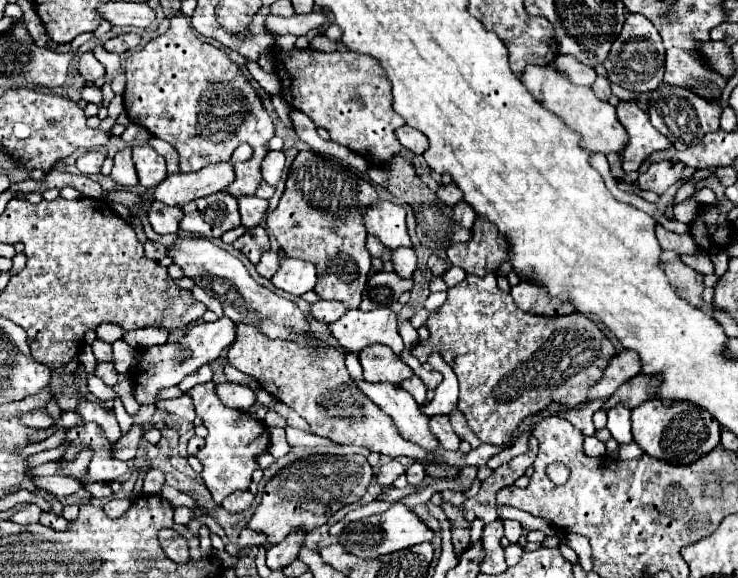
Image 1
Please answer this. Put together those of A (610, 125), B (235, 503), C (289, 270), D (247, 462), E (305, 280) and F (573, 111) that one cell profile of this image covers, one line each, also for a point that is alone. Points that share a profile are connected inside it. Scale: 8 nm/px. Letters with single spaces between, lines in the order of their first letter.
A F
B
C E
D

